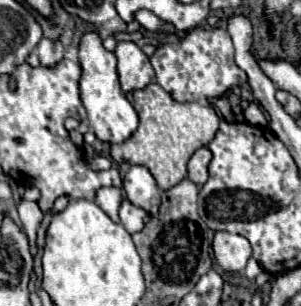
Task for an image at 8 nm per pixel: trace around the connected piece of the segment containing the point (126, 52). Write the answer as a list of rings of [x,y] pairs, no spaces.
[[[120,42],[114,54],[118,58],[118,76],[124,94],[146,88],[152,82],[154,70],[150,60],[134,42]]]

